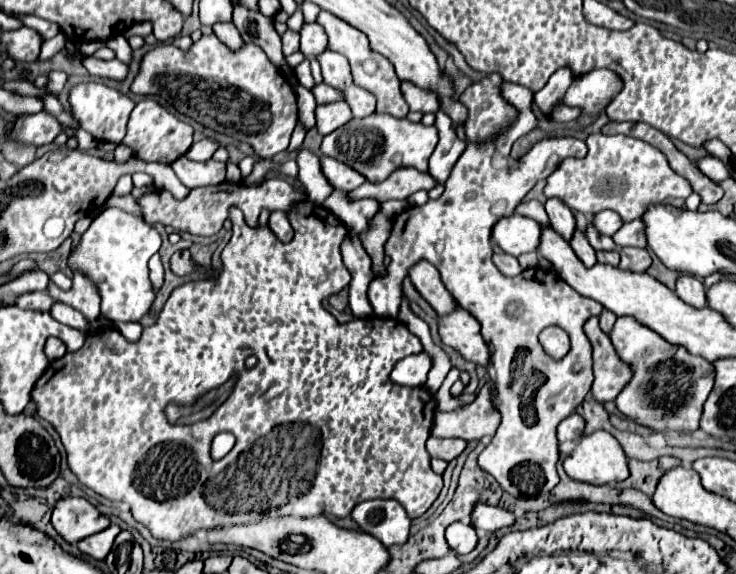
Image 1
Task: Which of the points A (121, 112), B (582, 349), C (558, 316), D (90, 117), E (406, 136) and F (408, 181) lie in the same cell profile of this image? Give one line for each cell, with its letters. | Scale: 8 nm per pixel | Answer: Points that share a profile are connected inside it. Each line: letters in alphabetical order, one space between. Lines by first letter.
A D
B C
E
F

